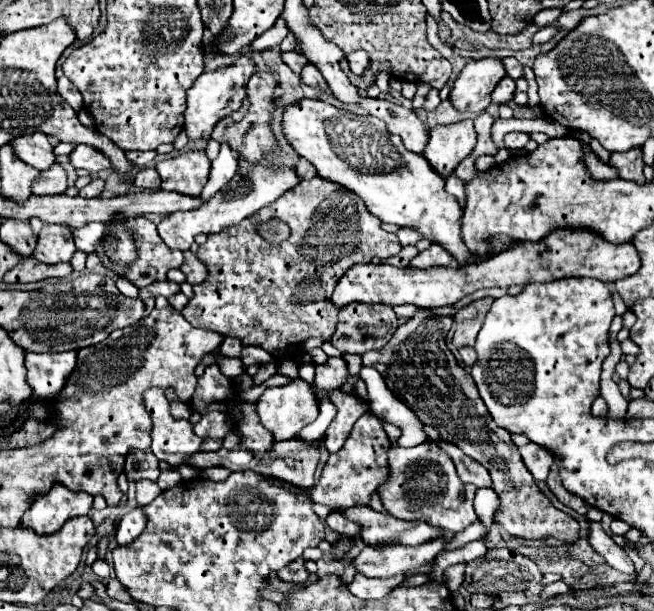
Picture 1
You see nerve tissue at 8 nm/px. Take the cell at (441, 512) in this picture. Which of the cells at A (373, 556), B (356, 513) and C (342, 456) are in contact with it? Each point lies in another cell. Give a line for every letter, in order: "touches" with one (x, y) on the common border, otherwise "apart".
A: touches (449, 530)
B: touches (413, 520)
C: touches (388, 468)

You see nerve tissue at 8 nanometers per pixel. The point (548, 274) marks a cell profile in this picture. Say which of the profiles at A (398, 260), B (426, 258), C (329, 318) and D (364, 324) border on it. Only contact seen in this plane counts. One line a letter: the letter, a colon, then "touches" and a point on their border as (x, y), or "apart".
A: touches (396, 266)
B: touches (433, 266)
C: touches (343, 274)
D: touches (366, 303)

